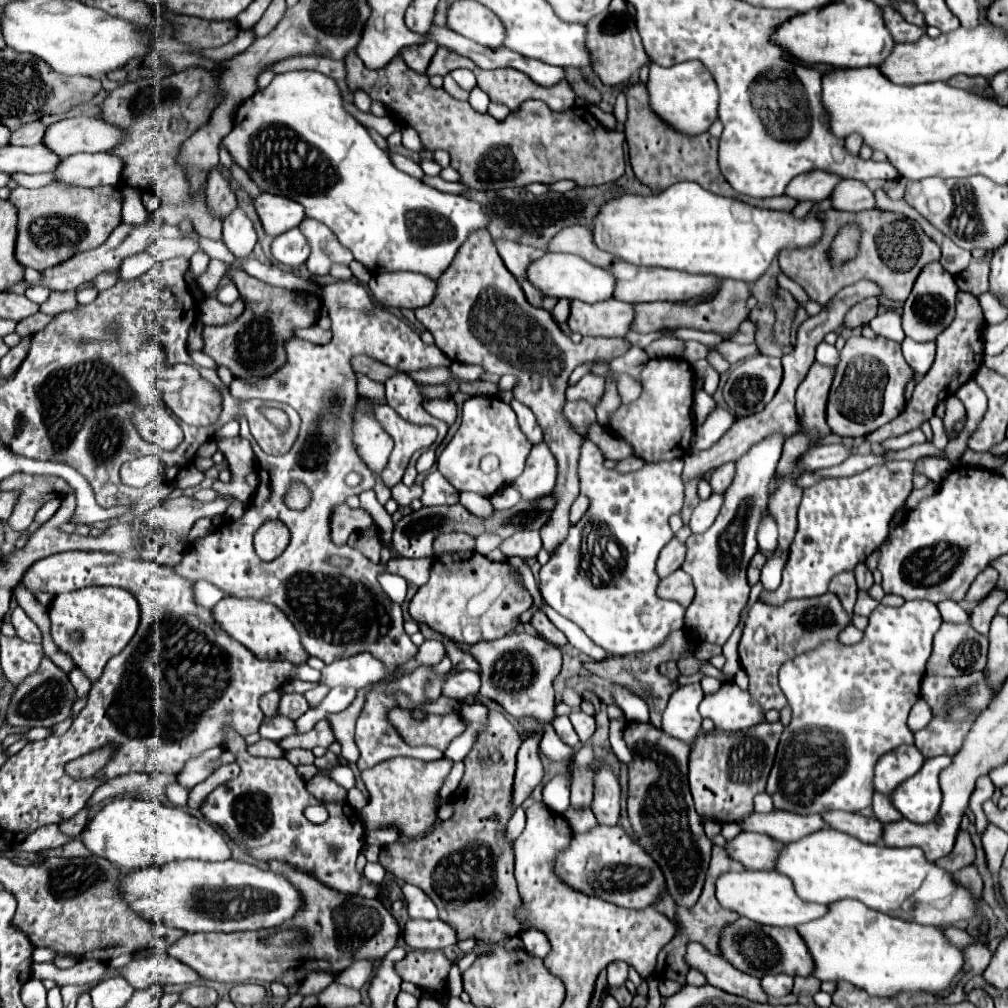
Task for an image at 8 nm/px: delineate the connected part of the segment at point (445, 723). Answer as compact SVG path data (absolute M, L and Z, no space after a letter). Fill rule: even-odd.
M398 708L390 712L390 720L394 720L394 726L398 728L400 736L404 736L404 740L410 746L428 744L442 752L458 734L464 732L464 722L460 714L446 714L446 716L428 714L424 722L414 722L410 712Z

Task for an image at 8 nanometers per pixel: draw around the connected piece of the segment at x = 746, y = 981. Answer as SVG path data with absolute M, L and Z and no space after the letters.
M686 944L686 964L688 968L702 972L706 976L706 982L720 990L726 990L736 996L746 996L754 1002L766 1002L766 994L758 978L738 972L736 968L732 968L732 964L726 964L726 960L708 952L702 944Z

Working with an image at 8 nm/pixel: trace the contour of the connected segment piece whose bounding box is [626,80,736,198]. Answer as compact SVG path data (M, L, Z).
M638 80L626 90L628 98L628 122L626 122L626 142L630 146L630 164L634 168L636 178L656 190L666 190L674 182L698 182L712 194L736 198L736 192L724 180L718 168L718 140L710 134L702 134L698 138L688 138L684 134L674 132L668 124L658 120L648 106L646 86Z

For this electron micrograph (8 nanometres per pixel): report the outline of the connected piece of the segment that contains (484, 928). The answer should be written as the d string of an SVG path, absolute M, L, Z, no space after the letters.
M490 712L490 720L486 730L478 736L472 752L466 756L466 772L452 794L452 818L444 822L436 822L432 832L422 838L406 838L384 846L380 852L380 864L394 874L396 878L418 886L424 890L438 908L440 918L456 930L458 940L474 938L488 944L504 942L520 932L520 924L514 918L516 906L520 904L520 894L514 880L514 850L504 840L506 822L512 816L512 782L514 782L514 768L516 768L516 752L522 740L518 730L500 714Z

